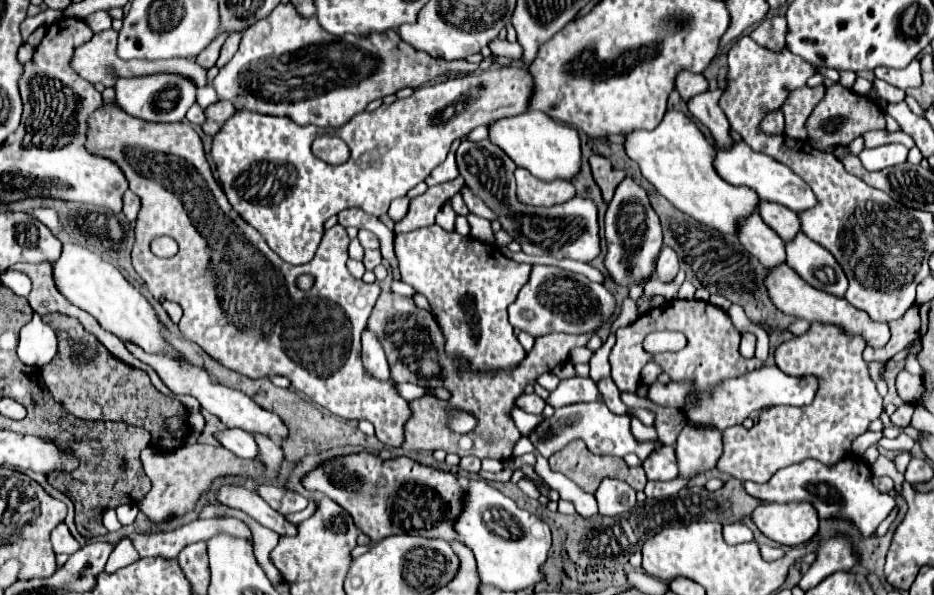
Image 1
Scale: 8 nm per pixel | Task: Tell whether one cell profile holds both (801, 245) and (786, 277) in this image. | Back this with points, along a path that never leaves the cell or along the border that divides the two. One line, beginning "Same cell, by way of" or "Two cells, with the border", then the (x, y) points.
Two cells, with the border (785, 262), (800, 275), (802, 280), (805, 280), (816, 290), (822, 290), (822, 292), (827, 292), (840, 298), (844, 297)

